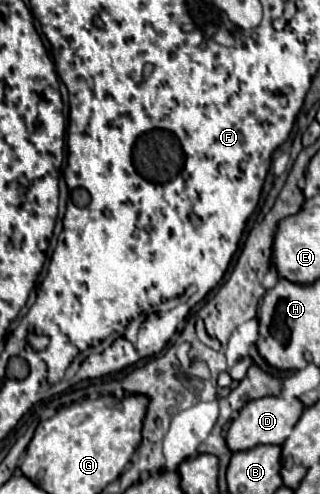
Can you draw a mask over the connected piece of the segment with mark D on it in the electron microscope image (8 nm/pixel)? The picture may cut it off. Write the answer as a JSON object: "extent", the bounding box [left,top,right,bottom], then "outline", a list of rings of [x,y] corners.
{"extent":[225,396,303,452],"outline":[[[265,396],[265,398],[259,398],[259,400],[251,400],[241,408],[237,418],[231,422],[227,436],[225,436],[227,446],[229,446],[231,452],[249,450],[249,448],[255,448],[257,444],[277,444],[277,446],[281,446],[287,440],[287,436],[291,434],[297,420],[301,418],[301,412],[303,412],[303,404],[297,398]]]}

